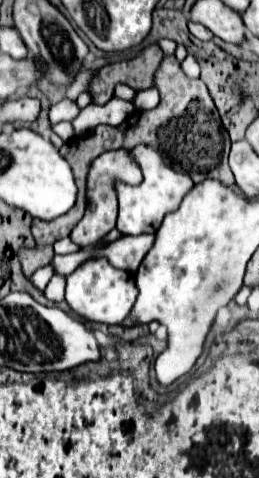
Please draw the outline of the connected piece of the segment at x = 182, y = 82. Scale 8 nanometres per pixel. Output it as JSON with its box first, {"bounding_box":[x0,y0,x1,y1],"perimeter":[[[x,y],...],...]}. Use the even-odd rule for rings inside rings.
{"bounding_box":[32,56,234,244],"perimeter":[[[166,56],[166,58],[162,58],[162,62],[154,74],[154,88],[158,88],[158,92],[160,92],[160,104],[154,110],[136,112],[134,116],[126,118],[120,126],[98,126],[92,134],[70,138],[60,148],[60,154],[72,166],[76,186],[78,186],[78,198],[76,198],[76,206],[72,206],[72,210],[68,210],[68,214],[62,214],[56,220],[50,220],[50,222],[42,222],[36,218],[32,220],[32,234],[38,244],[40,242],[54,244],[56,240],[68,236],[72,232],[72,228],[78,224],[78,220],[84,216],[84,208],[86,208],[84,186],[86,186],[86,174],[88,174],[86,164],[90,164],[98,154],[102,154],[106,150],[118,150],[118,148],[132,150],[138,144],[152,146],[160,152],[164,162],[168,166],[172,166],[172,170],[188,174],[194,180],[194,184],[200,184],[206,178],[216,178],[216,180],[224,182],[226,186],[234,184],[232,172],[228,168],[228,134],[222,128],[218,110],[208,94],[206,84],[202,80],[188,78],[182,72],[180,62],[174,56]],[[206,162],[218,162],[218,164],[206,172]]]}

